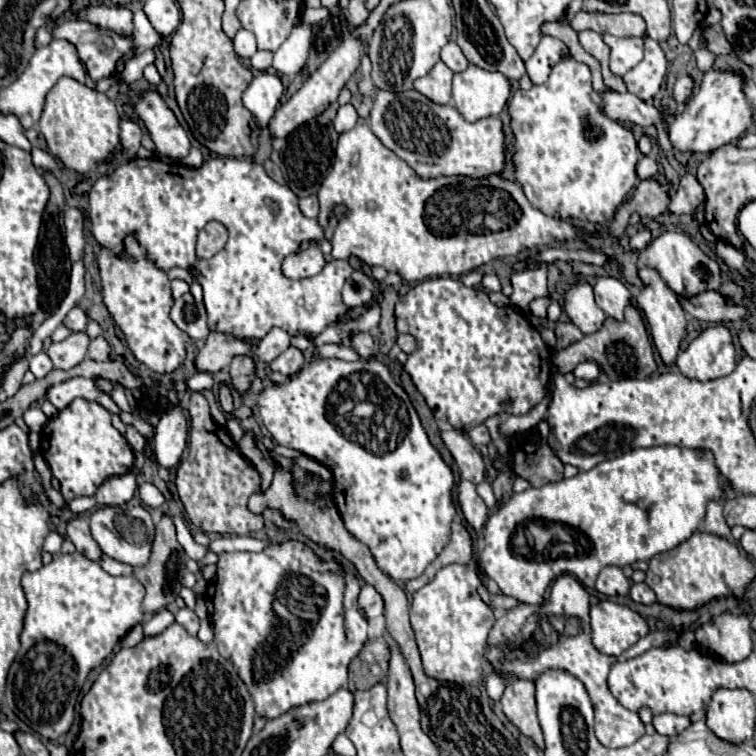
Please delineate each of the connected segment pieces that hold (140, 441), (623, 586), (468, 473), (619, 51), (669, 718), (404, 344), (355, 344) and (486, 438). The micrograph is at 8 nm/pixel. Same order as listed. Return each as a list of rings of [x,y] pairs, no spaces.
[[[126,426],[125,437],[134,450],[143,451],[145,446],[145,439],[133,426]]]
[[[607,566],[601,570],[597,578],[597,592],[605,596],[627,596],[631,588],[631,580],[617,566]]]
[[[441,430],[441,438],[445,442],[445,446],[449,448],[451,456],[455,458],[461,478],[469,480],[473,484],[483,482],[483,470],[485,470],[485,462],[479,454],[479,450],[459,432],[459,430]]]
[[[604,34],[603,40],[610,48],[610,70],[617,76],[629,72],[635,64],[639,64],[643,56],[643,40],[641,38],[617,38]]]
[[[657,714],[657,716],[653,716],[655,730],[663,736],[669,736],[669,738],[683,732],[689,724],[691,722],[689,722],[687,716],[677,716],[677,714]]]
[[[399,334],[397,344],[399,344],[399,346],[401,346],[401,350],[403,350],[403,352],[407,352],[407,354],[411,354],[411,352],[415,352],[415,350],[417,350],[417,340],[415,340],[411,334]]]
[[[359,334],[351,340],[351,348],[355,348],[363,358],[369,358],[373,354],[375,344],[373,344],[373,338],[369,334]]]
[[[479,424],[479,426],[471,428],[467,434],[469,434],[469,438],[471,438],[471,442],[475,446],[481,446],[481,444],[489,444],[491,442],[491,436],[489,436],[489,430],[487,430],[485,424]]]

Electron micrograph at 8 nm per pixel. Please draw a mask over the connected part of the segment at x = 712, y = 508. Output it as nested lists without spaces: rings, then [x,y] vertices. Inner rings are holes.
[[[709,500],[709,502],[707,502],[705,530],[711,532],[711,534],[717,534],[717,536],[725,536],[725,538],[731,536],[731,530],[729,530],[729,526],[725,524],[725,518],[723,518],[723,508],[721,508],[721,504],[717,504],[715,500]]]

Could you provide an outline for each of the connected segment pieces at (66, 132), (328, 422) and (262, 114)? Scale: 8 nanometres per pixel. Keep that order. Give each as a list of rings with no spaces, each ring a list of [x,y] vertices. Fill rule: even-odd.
[[[63,76],[47,94],[39,120],[39,132],[47,142],[49,154],[75,172],[89,172],[97,162],[107,160],[109,154],[121,146],[119,114],[113,100],[69,76]]]
[[[337,358],[313,360],[297,376],[289,378],[287,384],[265,388],[257,406],[263,424],[277,444],[301,450],[333,472],[333,500],[341,512],[345,528],[369,546],[377,566],[393,580],[421,576],[427,564],[431,564],[449,542],[449,528],[457,514],[451,500],[451,488],[455,482],[451,468],[429,442],[407,392],[393,380],[391,372],[381,362],[345,362]],[[349,386],[357,394],[355,402],[367,404],[367,414],[345,412],[339,416],[333,412],[333,406],[327,400],[329,394],[341,390],[341,400],[345,404],[345,392],[349,392]]]
[[[255,72],[251,84],[243,92],[243,104],[257,118],[261,126],[267,126],[275,108],[283,96],[281,78],[273,72]]]

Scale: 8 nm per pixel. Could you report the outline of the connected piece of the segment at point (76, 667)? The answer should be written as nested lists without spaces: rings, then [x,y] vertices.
[[[79,552],[57,554],[51,564],[35,572],[25,572],[21,586],[27,598],[27,612],[19,636],[21,648],[9,668],[5,702],[7,706],[39,736],[57,740],[69,732],[73,724],[73,710],[81,686],[91,668],[99,666],[115,648],[115,644],[143,620],[141,600],[145,596],[143,584],[135,576],[111,576],[97,562],[87,560]]]

